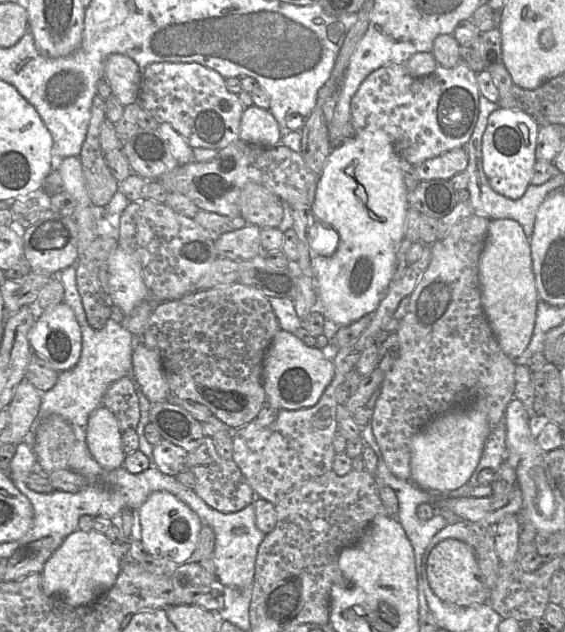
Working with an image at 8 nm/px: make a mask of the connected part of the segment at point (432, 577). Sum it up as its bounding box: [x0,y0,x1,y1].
[426,538,490,607]

